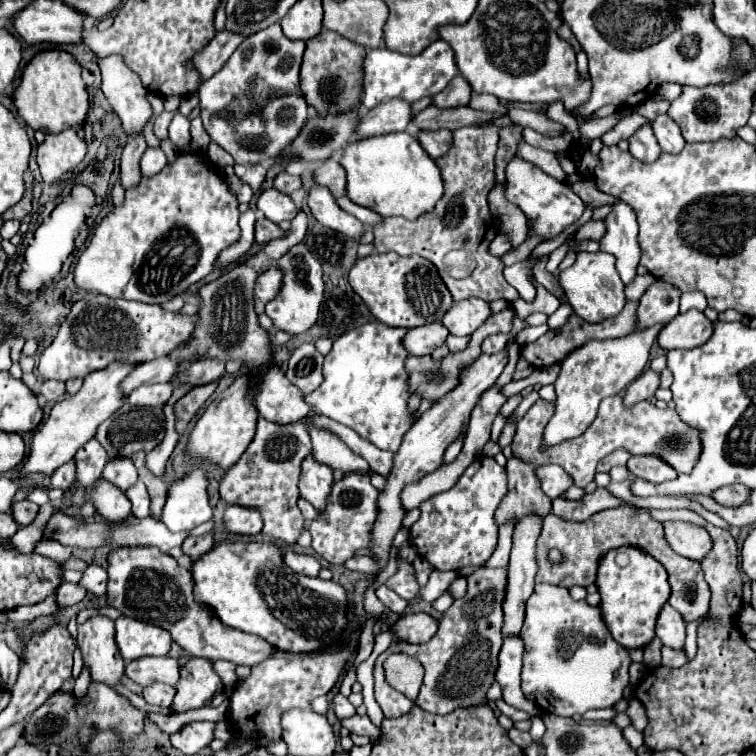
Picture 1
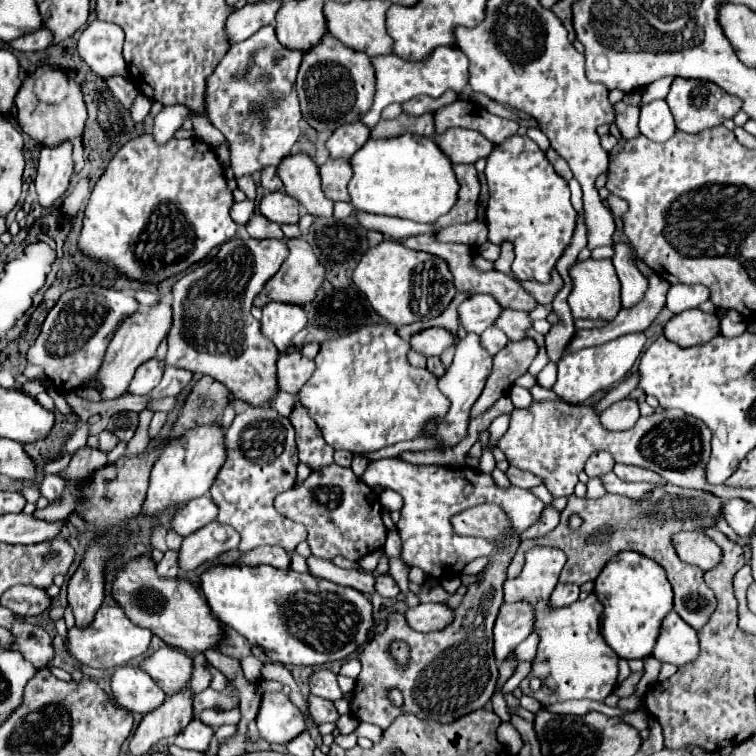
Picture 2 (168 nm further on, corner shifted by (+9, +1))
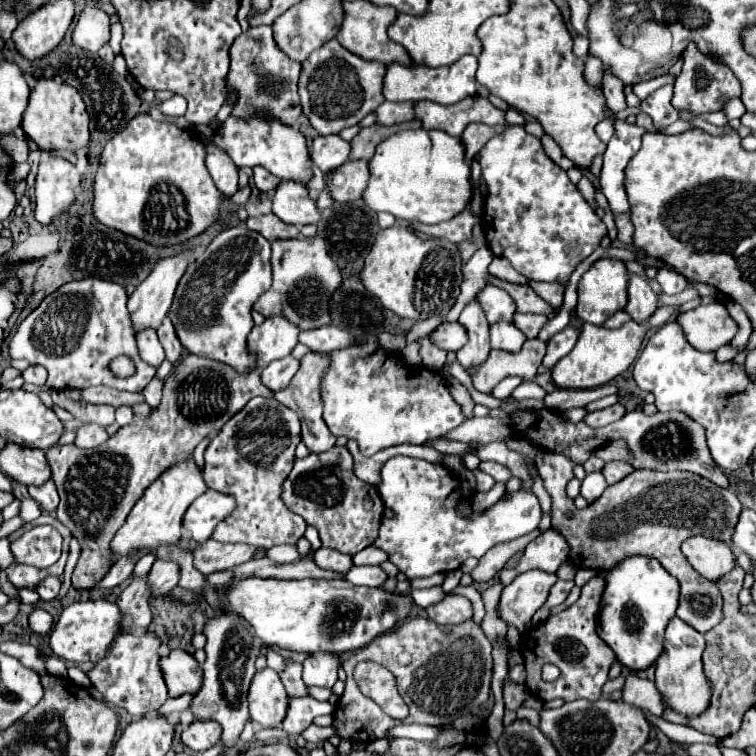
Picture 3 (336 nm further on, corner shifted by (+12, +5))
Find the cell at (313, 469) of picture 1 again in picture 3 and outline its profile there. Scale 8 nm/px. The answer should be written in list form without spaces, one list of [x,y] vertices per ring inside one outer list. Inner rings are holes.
[[[306,352],[302,356],[300,368],[298,368],[296,376],[292,378],[292,382],[288,384],[288,388],[278,390],[274,394],[274,398],[278,402],[292,408],[300,416],[302,442],[314,454],[320,454],[320,452],[324,452],[324,450],[328,450],[328,448],[332,448],[336,444],[336,436],[332,436],[332,432],[328,432],[328,426],[322,420],[322,408],[324,408],[324,404],[322,404],[322,376],[328,370],[328,364],[330,364],[330,354],[326,354],[326,352]]]

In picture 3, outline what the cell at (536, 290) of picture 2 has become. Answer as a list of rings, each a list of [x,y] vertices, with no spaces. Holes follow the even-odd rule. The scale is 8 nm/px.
[[[494,258],[492,264],[490,264],[490,274],[500,278],[500,280],[508,280],[508,282],[514,282],[514,284],[528,284],[528,280],[524,276],[520,276],[510,264],[508,260],[502,260],[502,258]]]

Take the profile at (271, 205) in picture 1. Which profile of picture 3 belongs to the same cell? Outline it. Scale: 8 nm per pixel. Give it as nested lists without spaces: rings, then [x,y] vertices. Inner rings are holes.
[[[282,180],[274,194],[274,214],[286,224],[304,226],[316,224],[322,218],[322,212],[316,206],[316,200],[310,198],[308,188],[294,180]]]

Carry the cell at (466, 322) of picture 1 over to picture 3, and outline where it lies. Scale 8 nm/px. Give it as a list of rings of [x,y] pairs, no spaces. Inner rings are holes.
[[[488,284],[486,288],[482,288],[478,294],[476,294],[478,302],[482,304],[482,310],[488,318],[490,324],[498,322],[498,320],[512,320],[514,312],[516,312],[516,306],[514,306],[514,300],[510,298],[510,294],[498,286],[492,286]]]

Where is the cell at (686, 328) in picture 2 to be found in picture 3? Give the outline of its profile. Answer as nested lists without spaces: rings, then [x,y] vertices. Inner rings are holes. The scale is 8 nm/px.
[[[722,302],[682,312],[678,314],[678,322],[686,334],[686,340],[696,350],[704,352],[716,352],[720,346],[730,344],[738,332],[738,324]]]

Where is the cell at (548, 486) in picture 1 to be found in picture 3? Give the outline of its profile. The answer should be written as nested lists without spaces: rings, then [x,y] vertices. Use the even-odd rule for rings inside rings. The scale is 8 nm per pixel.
[[[480,462],[480,464],[478,464],[478,470],[490,474],[496,482],[508,482],[508,480],[512,478],[512,474],[508,472],[508,468],[504,468],[504,466],[498,464],[498,462]]]

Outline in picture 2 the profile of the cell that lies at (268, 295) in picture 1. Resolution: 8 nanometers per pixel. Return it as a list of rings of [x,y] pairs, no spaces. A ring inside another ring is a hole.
[[[291,238],[291,252],[287,256],[287,260],[283,262],[283,266],[279,268],[279,272],[273,276],[271,282],[267,282],[263,286],[263,290],[259,292],[259,296],[255,298],[255,306],[263,308],[269,302],[289,302],[289,304],[309,304],[315,298],[317,288],[321,286],[325,276],[325,268],[323,264],[315,258],[311,246],[305,240],[299,238]]]

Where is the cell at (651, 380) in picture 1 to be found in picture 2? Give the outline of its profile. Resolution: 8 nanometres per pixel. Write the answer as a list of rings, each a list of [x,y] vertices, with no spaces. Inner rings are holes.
[[[623,398],[609,408],[605,408],[599,416],[601,424],[609,430],[629,430],[639,420],[639,404],[635,398]]]

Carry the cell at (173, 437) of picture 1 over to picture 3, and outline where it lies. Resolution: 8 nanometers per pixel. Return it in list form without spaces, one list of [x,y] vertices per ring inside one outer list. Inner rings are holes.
[[[152,378],[152,380],[148,382],[148,386],[142,390],[142,396],[144,396],[144,400],[148,402],[150,408],[156,408],[156,406],[160,404],[160,398],[162,398],[162,384],[164,384],[164,380]]]

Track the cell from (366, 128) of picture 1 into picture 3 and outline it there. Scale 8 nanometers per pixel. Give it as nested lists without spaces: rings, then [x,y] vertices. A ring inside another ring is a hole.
[[[338,134],[332,136],[316,136],[310,148],[310,160],[316,164],[324,174],[330,174],[338,166],[348,160],[350,142],[342,140]]]

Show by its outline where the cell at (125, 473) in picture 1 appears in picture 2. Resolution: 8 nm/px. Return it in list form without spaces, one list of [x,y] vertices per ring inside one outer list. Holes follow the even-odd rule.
[[[103,430],[99,436],[89,436],[87,446],[89,446],[89,448],[95,448],[95,450],[101,450],[101,452],[105,452],[105,454],[109,454],[109,452],[117,446],[117,442],[119,442],[119,440],[115,438],[113,432]]]

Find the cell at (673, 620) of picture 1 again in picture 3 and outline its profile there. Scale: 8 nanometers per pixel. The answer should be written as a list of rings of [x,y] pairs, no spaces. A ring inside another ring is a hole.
[[[672,618],[666,628],[664,654],[656,660],[656,688],[662,694],[664,706],[672,708],[682,716],[700,716],[708,710],[712,700],[712,686],[704,676],[702,668],[702,652],[704,652],[704,636],[684,624],[680,618]]]

